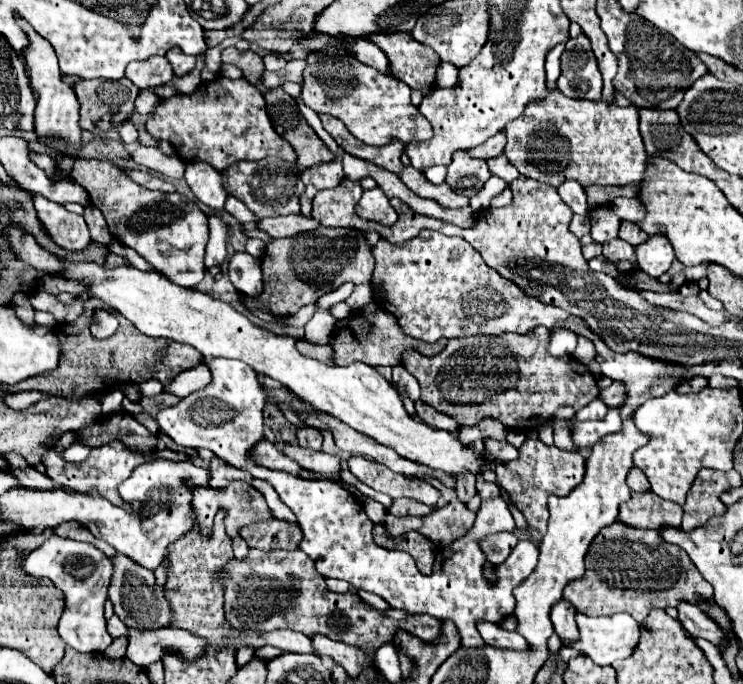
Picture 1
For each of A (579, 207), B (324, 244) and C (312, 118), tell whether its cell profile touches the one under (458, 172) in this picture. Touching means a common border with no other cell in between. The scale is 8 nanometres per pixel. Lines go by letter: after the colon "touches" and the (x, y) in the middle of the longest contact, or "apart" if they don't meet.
A: apart
B: apart
C: apart

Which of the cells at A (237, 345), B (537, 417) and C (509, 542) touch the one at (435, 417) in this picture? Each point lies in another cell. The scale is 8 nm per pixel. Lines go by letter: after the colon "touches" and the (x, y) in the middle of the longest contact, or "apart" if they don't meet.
A: touches (434, 427)
B: touches (440, 411)
C: apart

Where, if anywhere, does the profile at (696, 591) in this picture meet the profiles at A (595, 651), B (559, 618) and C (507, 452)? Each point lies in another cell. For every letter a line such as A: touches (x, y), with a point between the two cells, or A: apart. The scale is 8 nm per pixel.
A: touches (610, 615)
B: touches (570, 602)
C: apart

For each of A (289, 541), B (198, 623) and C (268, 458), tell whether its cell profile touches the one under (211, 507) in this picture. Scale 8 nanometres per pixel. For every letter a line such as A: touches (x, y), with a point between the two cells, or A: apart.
A: touches (248, 525)
B: touches (224, 528)
C: apart

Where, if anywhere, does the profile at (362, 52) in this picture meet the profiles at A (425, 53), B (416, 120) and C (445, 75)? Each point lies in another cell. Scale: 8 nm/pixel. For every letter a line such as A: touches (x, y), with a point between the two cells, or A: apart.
A: touches (383, 51)
B: touches (362, 61)
C: apart

